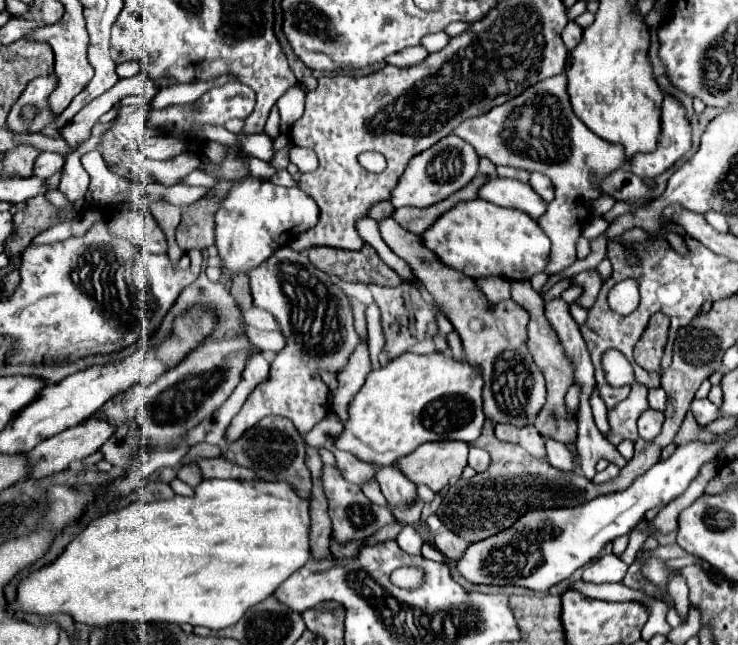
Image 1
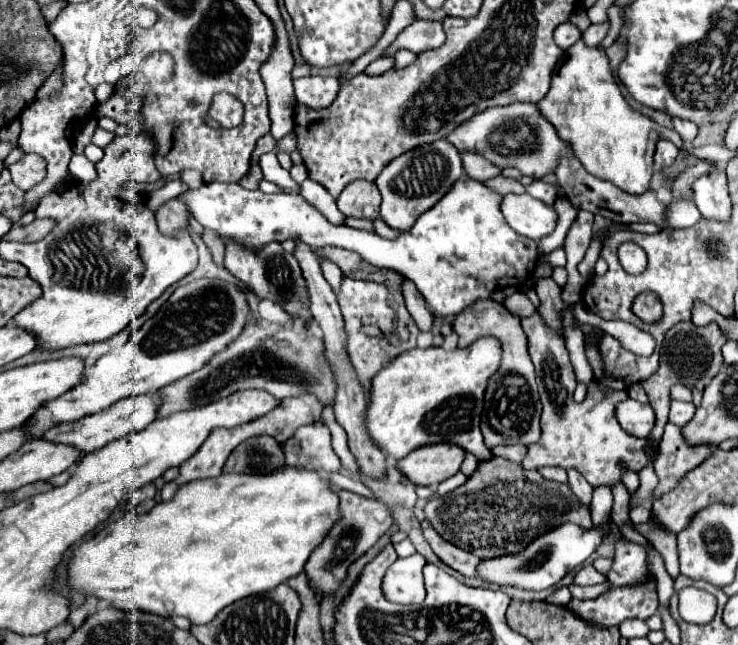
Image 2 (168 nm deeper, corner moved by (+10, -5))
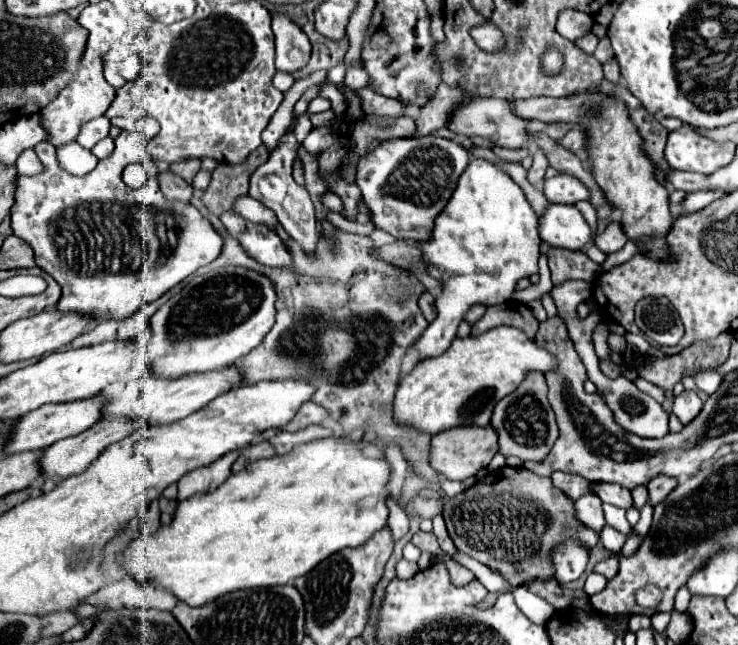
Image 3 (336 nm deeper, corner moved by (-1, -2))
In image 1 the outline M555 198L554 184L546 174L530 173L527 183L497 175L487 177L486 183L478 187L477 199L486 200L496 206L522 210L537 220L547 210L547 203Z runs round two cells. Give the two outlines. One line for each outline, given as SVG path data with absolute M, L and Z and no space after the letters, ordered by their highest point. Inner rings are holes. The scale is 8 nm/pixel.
M540 172L530 173L530 179L527 184L532 187L532 190L542 198L544 202L553 202L555 198L554 184L551 183L550 178L546 174Z
M497 175L487 177L486 183L478 187L477 199L496 206L522 210L534 220L547 210L547 202L539 198L527 183Z

